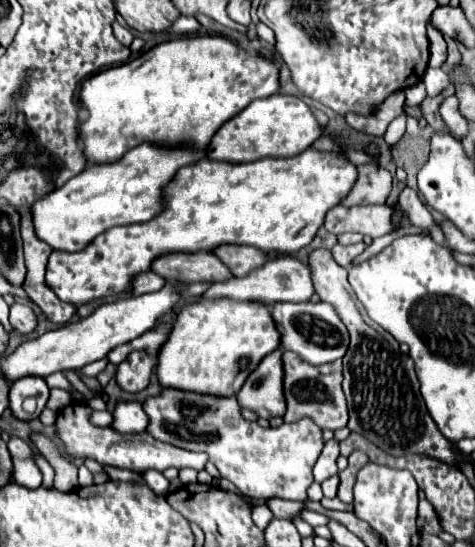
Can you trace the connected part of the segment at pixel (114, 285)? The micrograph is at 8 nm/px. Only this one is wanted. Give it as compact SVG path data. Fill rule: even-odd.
M307 148L305 152L293 156L293 158L263 158L257 162L245 162L245 164L231 164L231 162L215 162L215 160L201 160L193 166L185 166L177 172L175 180L165 188L167 194L167 210L161 212L157 218L145 222L145 224L133 224L133 226L125 226L125 228L111 228L109 232L103 232L101 236L97 236L97 240L93 240L93 244L89 244L89 248L83 248L81 252L53 252L49 258L49 266L47 266L47 284L55 290L55 294L75 306L81 306L93 298L105 298L105 296L113 296L119 292L129 290L129 282L131 276L141 272L141 270L149 270L151 262L161 256L161 254L169 254L169 252L197 252L197 250L213 250L219 244L247 244L247 246L255 246L263 252L281 252L281 254L295 254L299 248L307 246L315 232L323 226L325 222L325 214L333 208L339 206L343 202L345 196L349 196L353 184L357 182L357 166L353 162L349 162L345 148L333 150L333 152L325 152L325 150L317 150L317 148Z

